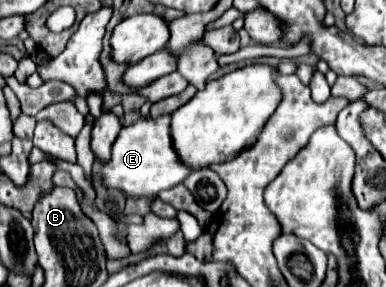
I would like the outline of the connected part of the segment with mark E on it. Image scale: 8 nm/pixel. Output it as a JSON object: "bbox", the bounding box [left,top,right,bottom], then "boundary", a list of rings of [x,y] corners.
{"bbox":[100,116,190,198],"boundary":[[[160,116],[156,120],[152,118],[140,118],[130,126],[124,126],[112,146],[112,156],[108,162],[102,164],[100,170],[100,182],[102,186],[106,186],[108,190],[118,190],[122,194],[126,194],[128,198],[154,198],[158,196],[158,192],[172,188],[176,184],[180,184],[184,180],[184,176],[188,176],[190,170],[184,168],[184,164],[180,164],[174,148],[172,148],[172,136],[170,136],[170,128],[168,128],[168,116]]]}

